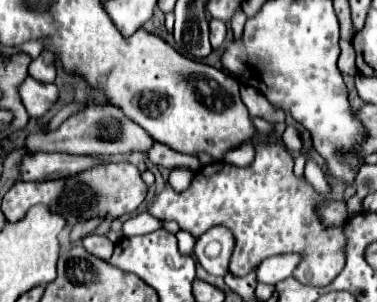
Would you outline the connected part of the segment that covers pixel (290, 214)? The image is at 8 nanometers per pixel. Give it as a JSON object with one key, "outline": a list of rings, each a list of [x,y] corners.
{"outline":[[[256,142],[256,158],[250,166],[238,168],[226,162],[212,162],[202,166],[184,192],[174,192],[170,184],[154,196],[148,204],[148,214],[158,220],[174,220],[194,236],[204,234],[212,226],[226,226],[234,232],[234,252],[230,258],[230,272],[246,276],[268,256],[300,254],[302,262],[294,270],[294,278],[308,286],[328,286],[344,268],[346,260],[346,234],[344,224],[326,226],[318,214],[318,204],[324,200],[344,200],[346,182],[336,180],[326,172],[332,182],[330,194],[320,194],[306,178],[294,174],[294,158],[278,142]]]}

